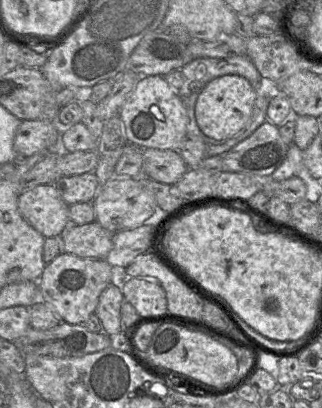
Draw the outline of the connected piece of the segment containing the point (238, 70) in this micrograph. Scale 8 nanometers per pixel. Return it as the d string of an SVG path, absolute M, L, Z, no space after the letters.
M247 56L192 59L180 70L184 82L178 90L178 94L182 99L197 91L202 91L211 80L224 75L242 76L256 90L261 80L259 72Z

